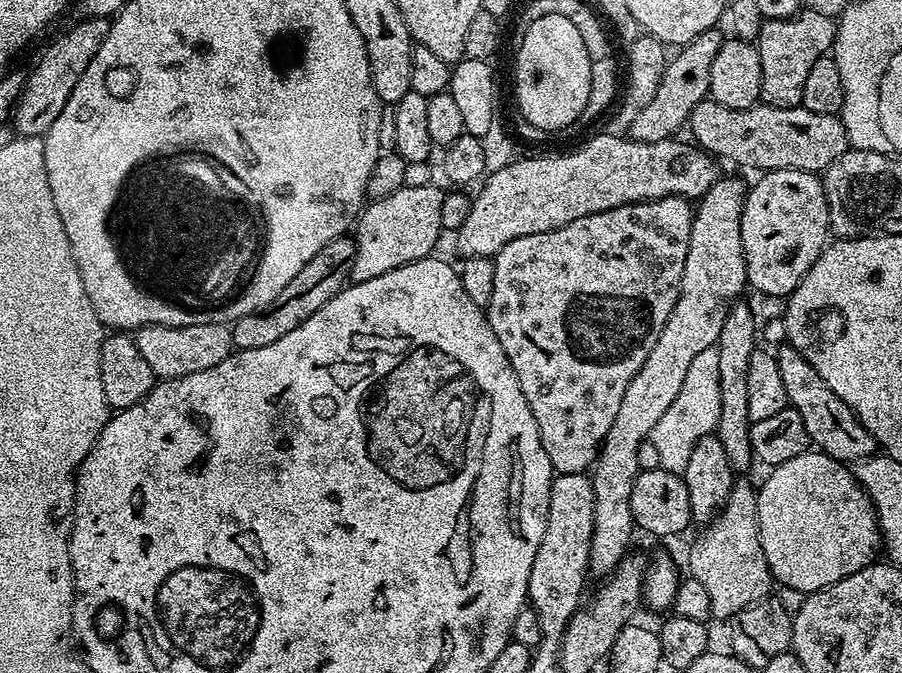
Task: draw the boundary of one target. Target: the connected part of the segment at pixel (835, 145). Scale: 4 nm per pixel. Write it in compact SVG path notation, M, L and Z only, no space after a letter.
M709 98L694 106L686 128L687 131L692 131L691 139L696 147L703 148L709 156L721 161L729 160L732 164L741 164L744 168L760 168L761 173L774 170L806 170L823 174L835 160L842 158L842 154L850 151L846 126L839 115L814 114L814 110L806 110L802 106L779 108L761 102L746 110L730 110L730 106L722 106L717 100Z

